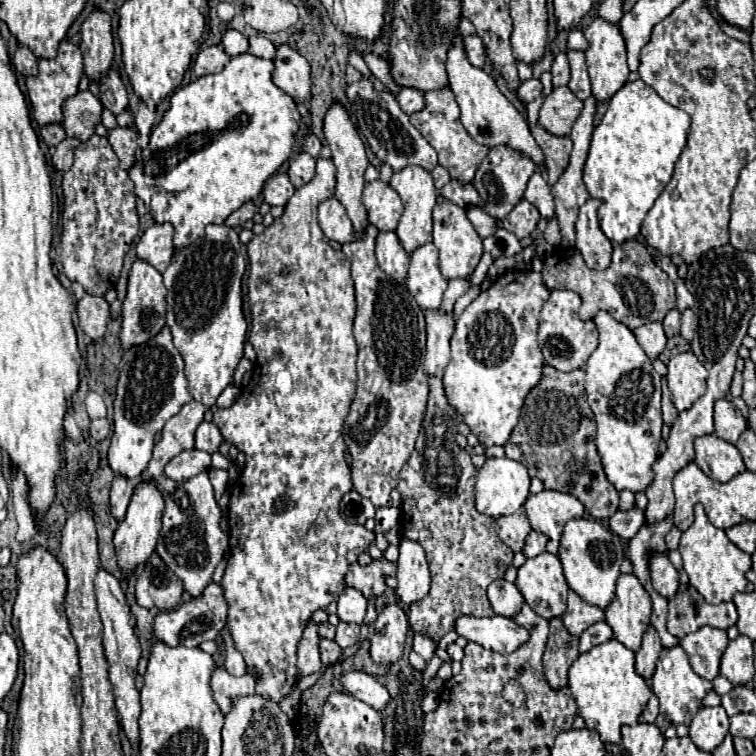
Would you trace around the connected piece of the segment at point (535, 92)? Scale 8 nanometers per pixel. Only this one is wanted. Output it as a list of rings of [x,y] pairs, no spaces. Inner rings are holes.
[[[529,79],[529,81],[523,81],[521,83],[521,87],[519,87],[519,99],[527,105],[527,103],[531,103],[533,99],[537,99],[539,95],[543,93],[543,85],[541,85],[541,81],[539,79]]]

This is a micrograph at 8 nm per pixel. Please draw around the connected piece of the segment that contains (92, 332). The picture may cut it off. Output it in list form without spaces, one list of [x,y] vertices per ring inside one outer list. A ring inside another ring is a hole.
[[[85,295],[77,303],[77,315],[79,315],[79,327],[83,329],[83,333],[89,335],[95,343],[101,341],[107,331],[107,321],[109,321],[107,301],[103,297]]]

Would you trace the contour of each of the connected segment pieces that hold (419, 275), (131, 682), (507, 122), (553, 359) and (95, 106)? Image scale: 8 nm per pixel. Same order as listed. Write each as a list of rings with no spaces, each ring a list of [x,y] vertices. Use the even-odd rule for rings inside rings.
[[[433,243],[421,245],[411,253],[407,289],[421,309],[439,309],[447,281],[439,271],[439,251]]]
[[[99,571],[97,579],[95,579],[95,591],[97,591],[97,607],[101,613],[101,621],[103,621],[103,645],[105,645],[105,657],[109,661],[109,679],[113,683],[113,693],[115,693],[115,705],[117,705],[117,713],[121,719],[121,727],[125,731],[125,735],[129,737],[131,745],[135,749],[139,749],[139,715],[141,715],[141,703],[139,703],[139,691],[135,689],[135,675],[137,675],[137,661],[141,657],[141,647],[135,635],[133,625],[129,623],[129,605],[125,601],[125,595],[119,587],[119,579],[109,575],[107,571]]]
[[[457,37],[449,57],[447,57],[447,75],[449,75],[449,87],[455,93],[455,101],[461,109],[461,123],[465,131],[481,145],[485,147],[495,147],[495,145],[509,145],[517,151],[523,151],[529,155],[537,165],[543,163],[543,151],[537,147],[527,121],[521,111],[517,111],[497,89],[495,81],[491,75],[487,75],[483,69],[473,67],[465,59],[465,49],[463,49],[463,39]]]
[[[551,291],[549,299],[541,307],[539,317],[539,345],[545,357],[545,363],[559,371],[581,369],[589,355],[597,349],[597,327],[593,321],[579,319],[581,297],[575,291]]]
[[[81,91],[63,103],[63,129],[67,137],[87,141],[101,123],[101,101],[91,91]]]

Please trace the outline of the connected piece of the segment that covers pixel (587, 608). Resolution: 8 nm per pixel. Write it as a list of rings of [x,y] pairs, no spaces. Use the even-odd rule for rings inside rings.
[[[569,591],[567,611],[563,613],[561,619],[563,619],[565,627],[567,627],[567,631],[573,637],[579,637],[589,625],[593,625],[597,621],[603,621],[605,619],[605,613],[599,607],[585,603],[575,591]]]

